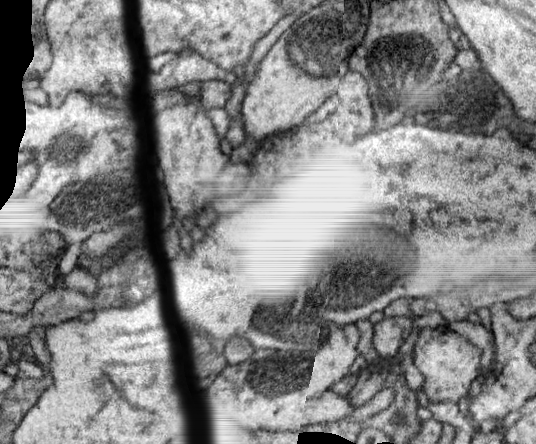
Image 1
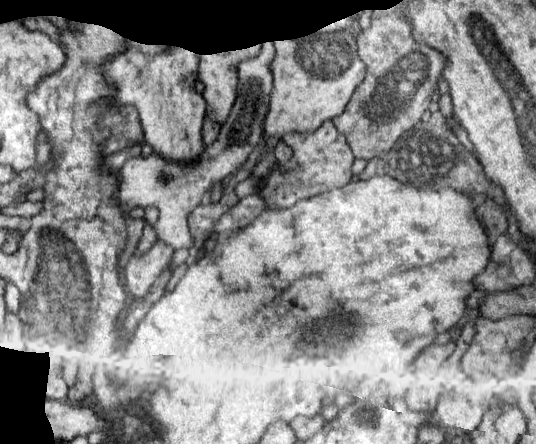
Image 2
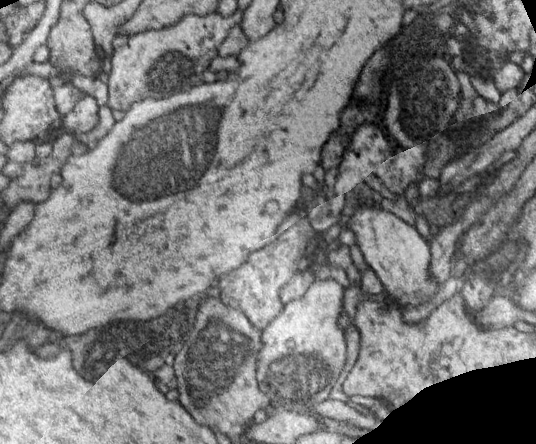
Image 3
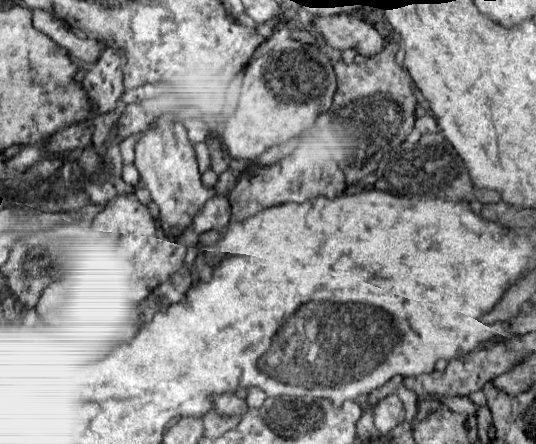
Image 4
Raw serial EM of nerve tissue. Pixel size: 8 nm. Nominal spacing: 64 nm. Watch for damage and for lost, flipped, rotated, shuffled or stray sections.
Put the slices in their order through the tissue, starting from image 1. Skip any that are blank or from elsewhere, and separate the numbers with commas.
1, 4, 3, 2

